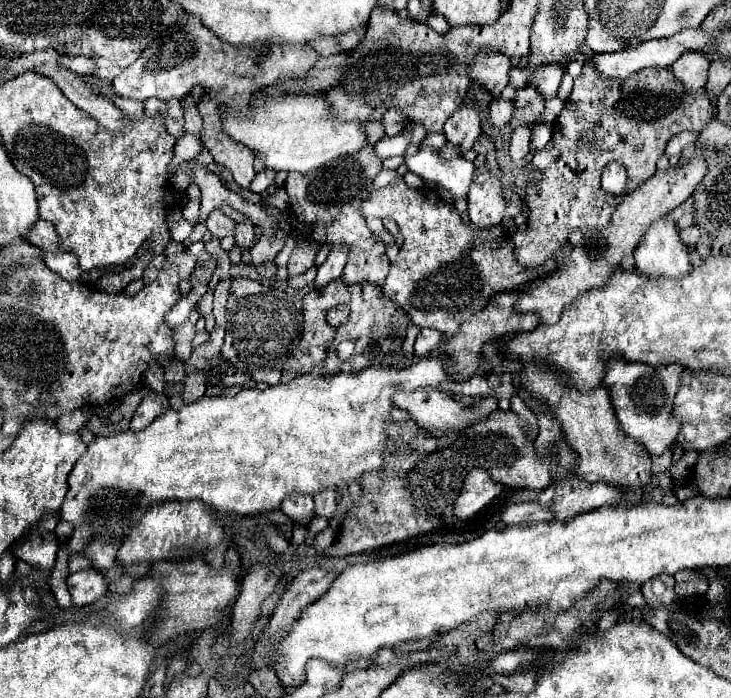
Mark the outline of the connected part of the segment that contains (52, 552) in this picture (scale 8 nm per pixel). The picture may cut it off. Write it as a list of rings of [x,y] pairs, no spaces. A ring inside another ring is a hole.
[[[52,534],[48,536],[30,536],[26,538],[18,550],[16,550],[16,558],[36,566],[40,572],[50,572],[54,568],[54,560],[56,560],[56,552],[60,548],[60,540]]]

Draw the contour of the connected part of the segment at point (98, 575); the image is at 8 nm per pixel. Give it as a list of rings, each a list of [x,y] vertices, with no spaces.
[[[92,568],[70,574],[66,582],[68,582],[68,590],[72,594],[74,606],[92,604],[92,602],[100,600],[108,590],[108,582],[104,580],[102,572],[96,572]]]

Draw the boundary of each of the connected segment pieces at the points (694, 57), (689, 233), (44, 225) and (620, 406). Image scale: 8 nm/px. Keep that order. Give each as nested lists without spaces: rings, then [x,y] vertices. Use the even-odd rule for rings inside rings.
[[[684,52],[684,56],[680,56],[672,64],[672,72],[686,90],[698,92],[704,88],[704,84],[708,80],[708,66],[710,66],[710,62],[704,60],[704,54]]]
[[[690,226],[690,228],[686,228],[686,230],[680,230],[680,236],[682,236],[682,240],[684,240],[684,244],[686,244],[688,248],[694,248],[696,242],[698,242],[698,238],[700,238],[700,232],[698,232],[696,226]]]
[[[46,220],[36,222],[36,228],[32,228],[32,232],[28,234],[28,242],[42,248],[42,250],[50,250],[50,252],[60,250],[60,236],[54,230],[54,226]]]
[[[612,356],[606,368],[604,382],[600,382],[608,394],[620,428],[640,442],[650,456],[660,456],[664,450],[674,446],[678,436],[678,424],[672,420],[672,400],[680,388],[682,366],[678,362],[648,366],[642,362],[628,362],[620,356]]]

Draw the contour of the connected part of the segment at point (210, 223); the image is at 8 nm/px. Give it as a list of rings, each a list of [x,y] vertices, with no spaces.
[[[214,210],[214,212],[210,212],[210,216],[206,218],[206,226],[208,226],[208,230],[210,230],[212,236],[216,236],[216,238],[224,238],[226,232],[232,234],[236,222],[234,222],[232,218],[228,218],[226,214],[222,214],[220,210]]]

